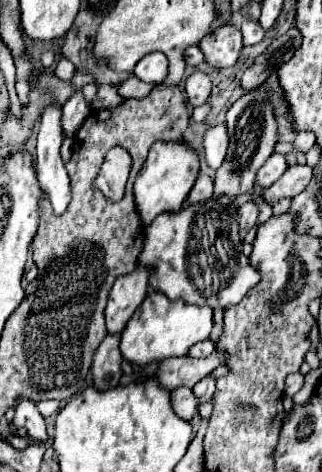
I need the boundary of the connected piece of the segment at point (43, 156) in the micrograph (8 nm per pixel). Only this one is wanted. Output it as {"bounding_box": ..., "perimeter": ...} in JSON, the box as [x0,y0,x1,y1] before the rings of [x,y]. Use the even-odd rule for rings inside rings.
{"bounding_box":[37,106,71,216],"perimeter":[[[51,106],[41,116],[41,126],[37,136],[37,180],[57,216],[61,216],[67,210],[71,200],[69,176],[59,156],[61,142],[63,142],[61,108]]]}

